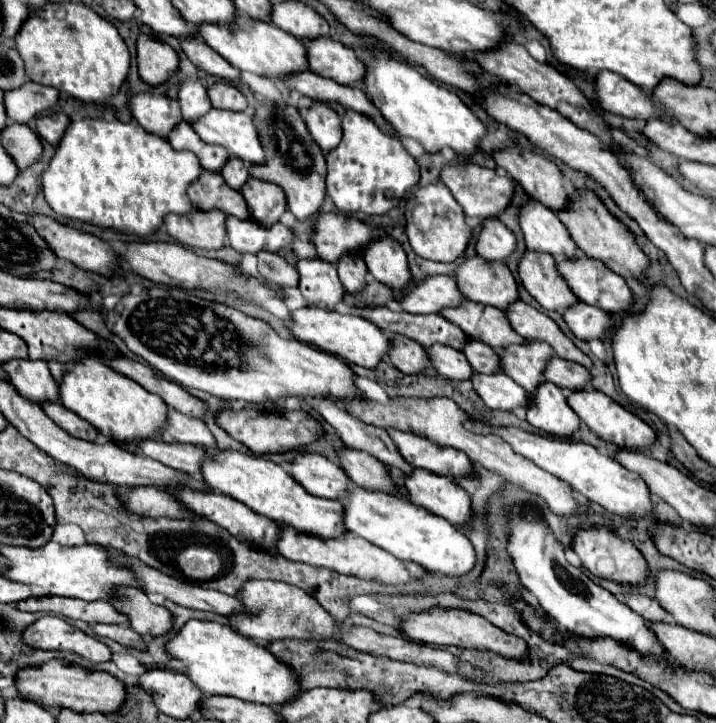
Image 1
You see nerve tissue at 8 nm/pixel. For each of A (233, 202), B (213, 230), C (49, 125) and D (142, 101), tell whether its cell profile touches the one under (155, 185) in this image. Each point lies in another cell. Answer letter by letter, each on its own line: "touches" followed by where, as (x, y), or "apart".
A: touches (189, 187)
B: touches (176, 214)
C: touches (64, 134)
D: touches (152, 132)

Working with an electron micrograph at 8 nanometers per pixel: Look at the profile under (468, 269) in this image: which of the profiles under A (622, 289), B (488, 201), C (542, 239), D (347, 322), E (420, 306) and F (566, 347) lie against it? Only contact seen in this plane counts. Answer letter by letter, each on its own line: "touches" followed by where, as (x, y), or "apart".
A: apart
B: apart
C: apart
D: apart
E: touches (459, 288)
F: touches (511, 305)

